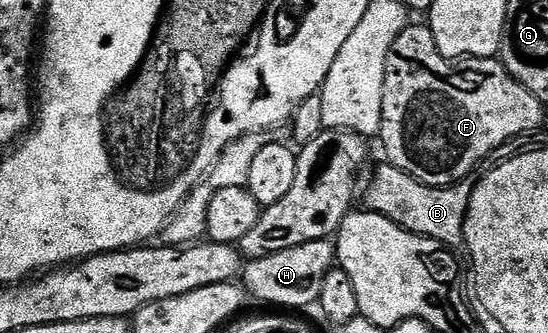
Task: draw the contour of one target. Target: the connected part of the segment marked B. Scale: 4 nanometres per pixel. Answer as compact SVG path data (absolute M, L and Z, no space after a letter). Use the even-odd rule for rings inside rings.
M386 161L380 163L380 167L372 173L371 184L367 187L366 210L375 211L381 217L401 225L409 233L442 243L448 249L462 248L464 246L463 226L471 200L472 184L467 181L460 181L452 183L449 187L431 187L427 183L422 183L420 179L415 179L409 173L397 169L391 163Z

